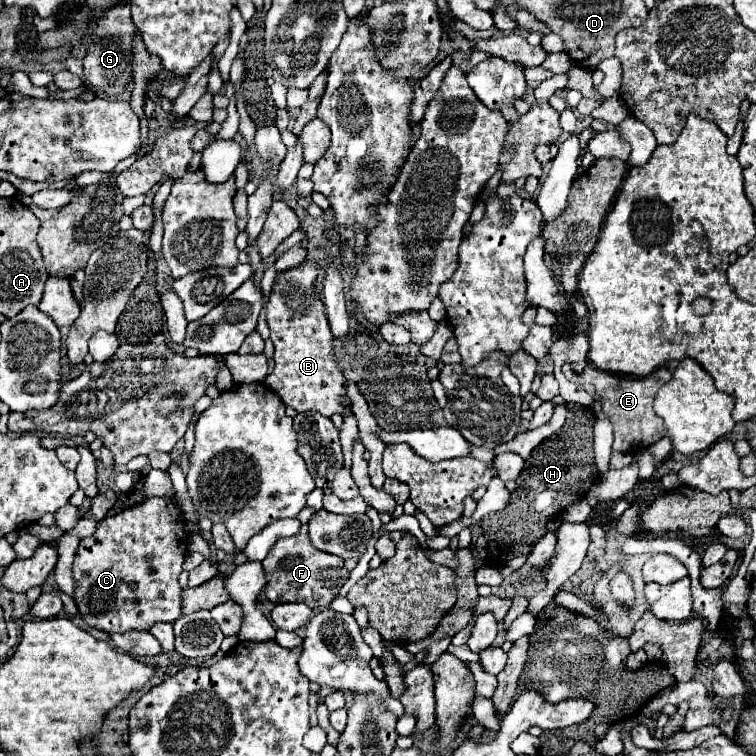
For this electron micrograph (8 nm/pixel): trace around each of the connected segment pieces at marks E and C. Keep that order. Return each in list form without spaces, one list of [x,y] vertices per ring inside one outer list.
[[[573,364],[563,366],[563,374],[575,382],[575,384],[593,384],[597,390],[599,400],[603,402],[603,410],[609,416],[613,424],[613,450],[617,452],[639,452],[655,444],[659,438],[665,436],[665,424],[663,420],[655,414],[653,410],[653,400],[657,390],[671,380],[671,372],[667,368],[657,368],[645,378],[631,378],[631,376],[619,376],[619,374],[609,374],[603,370],[597,370],[595,366],[587,364],[583,372],[575,372]]]
[[[173,496],[147,498],[129,510],[109,516],[97,524],[97,532],[91,538],[83,538],[73,562],[75,580],[75,604],[87,626],[115,634],[129,630],[149,630],[157,622],[175,622],[181,612],[179,574],[187,554],[187,540],[179,528],[179,508]]]

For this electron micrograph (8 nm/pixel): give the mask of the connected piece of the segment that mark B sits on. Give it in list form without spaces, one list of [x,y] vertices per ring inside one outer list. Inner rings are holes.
[[[305,260],[295,268],[279,272],[275,278],[267,300],[267,324],[271,342],[275,344],[275,370],[265,378],[265,384],[279,394],[285,406],[297,412],[313,410],[331,418],[333,414],[345,416],[351,408],[351,398],[347,396],[347,378],[333,350],[333,334],[327,324],[325,304],[315,290],[319,272],[321,262]]]

